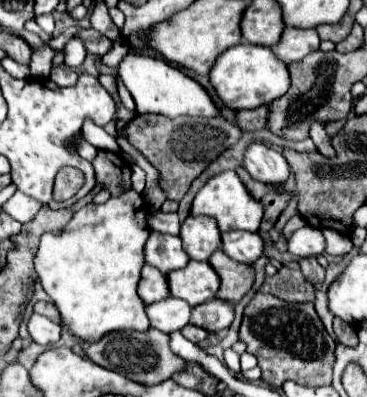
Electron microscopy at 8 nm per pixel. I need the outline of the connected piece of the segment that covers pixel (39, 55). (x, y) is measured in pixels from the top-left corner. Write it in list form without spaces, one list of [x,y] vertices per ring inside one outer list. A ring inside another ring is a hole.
[[[21,31],[17,35],[23,35],[25,41],[33,47],[33,57],[31,57],[31,77],[33,79],[47,79],[49,77],[49,71],[51,71],[51,59],[55,55],[55,51],[51,47],[47,47],[35,33],[29,33],[29,31]]]

